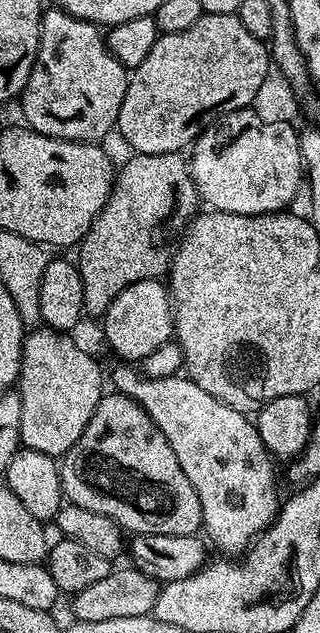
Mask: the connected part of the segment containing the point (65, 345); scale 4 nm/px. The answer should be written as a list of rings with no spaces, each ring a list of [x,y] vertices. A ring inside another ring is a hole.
[[[36,327],[24,338],[18,392],[22,403],[20,443],[57,459],[78,443],[105,392],[100,365],[67,333]]]

